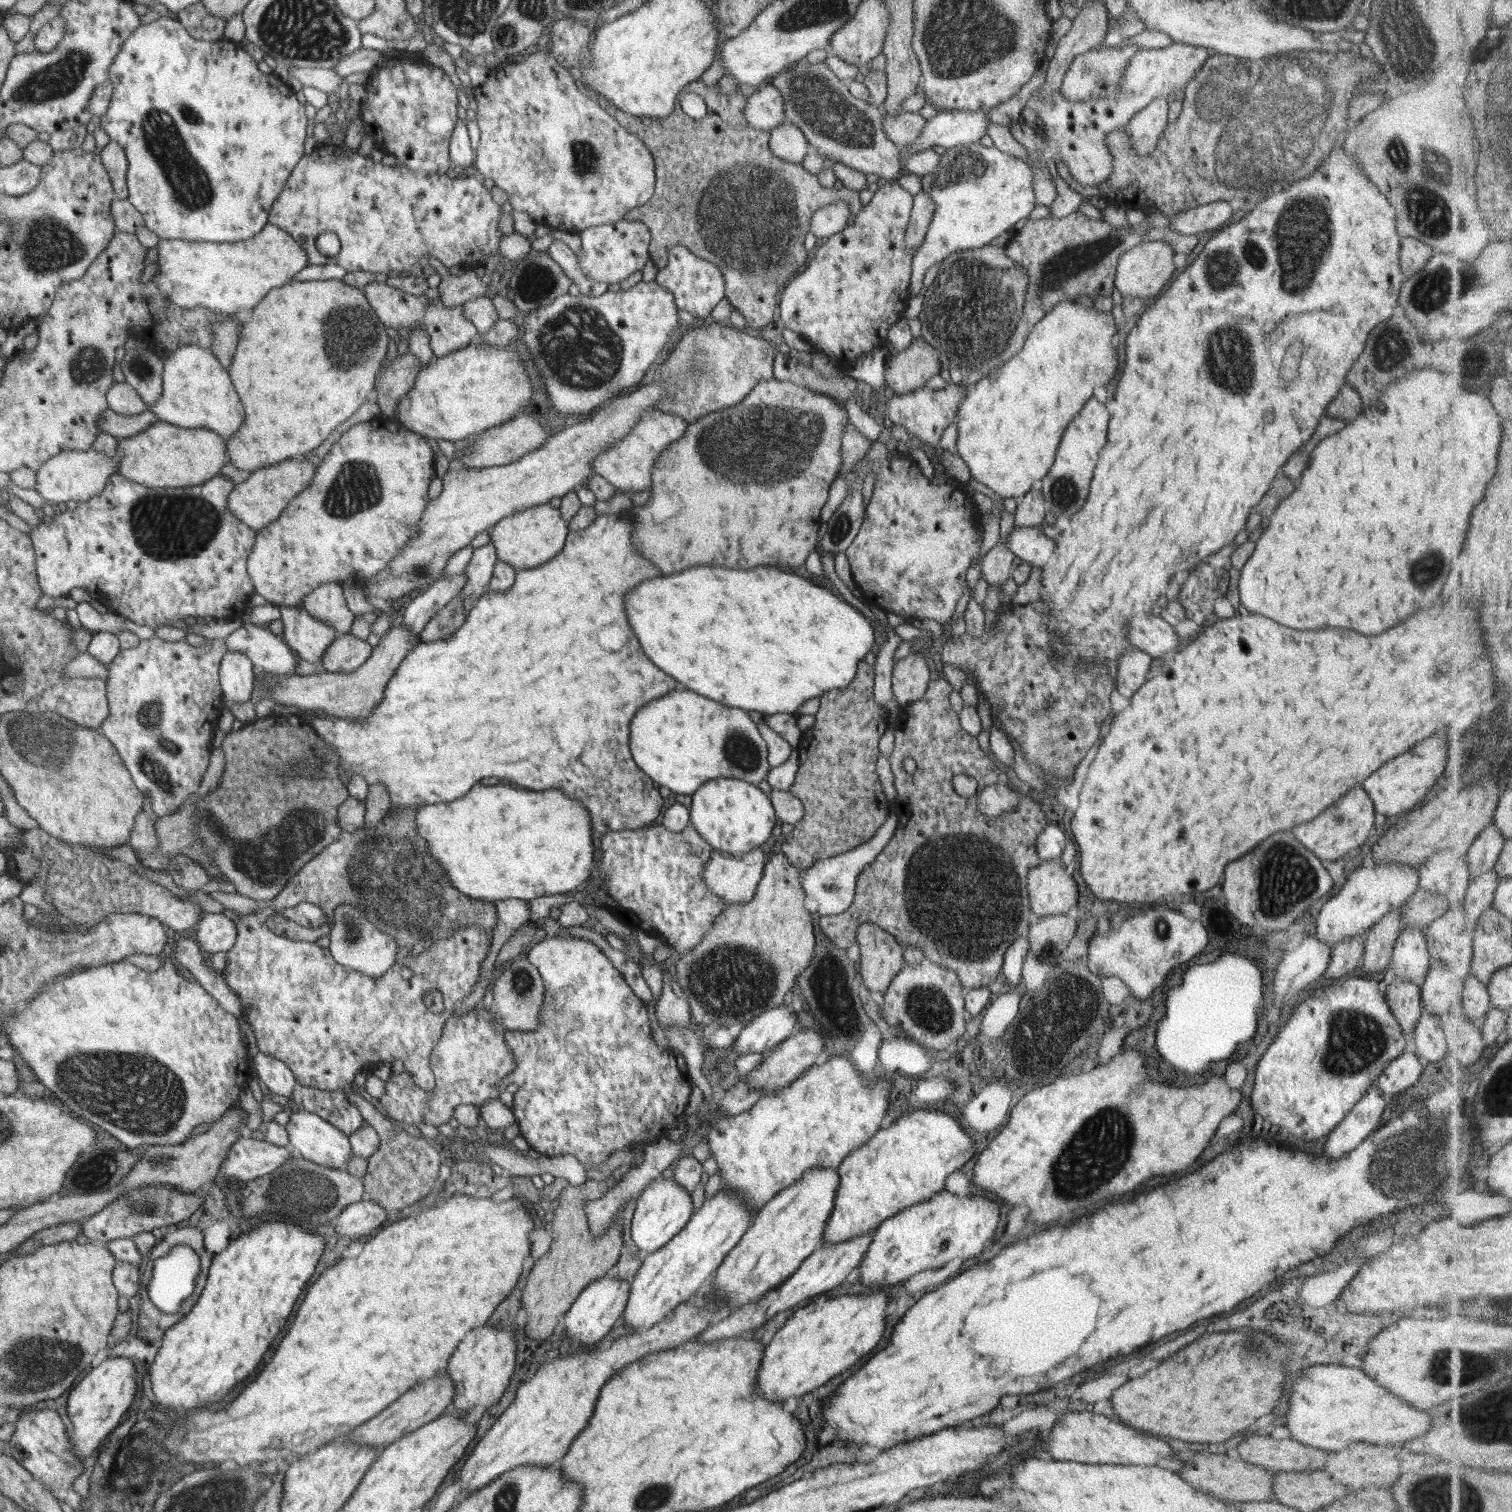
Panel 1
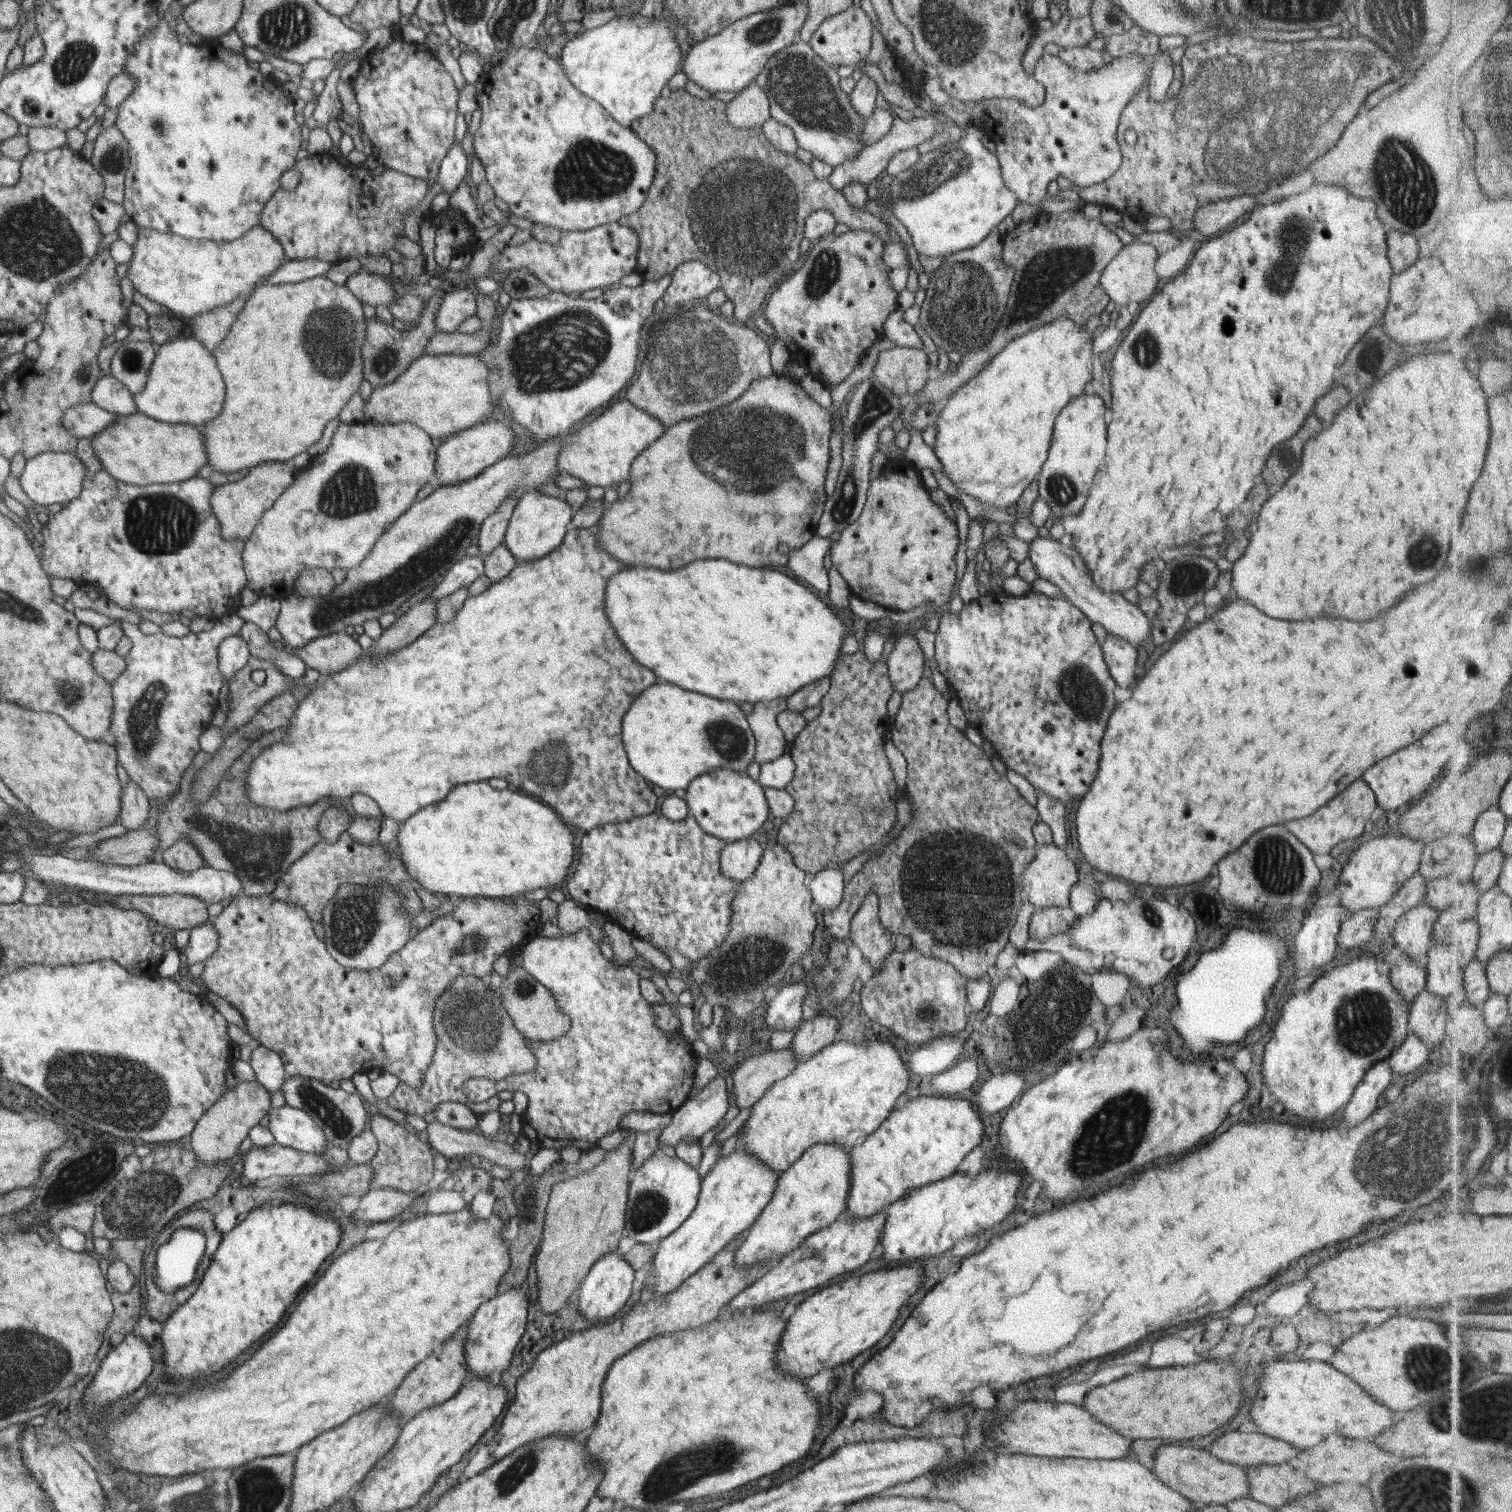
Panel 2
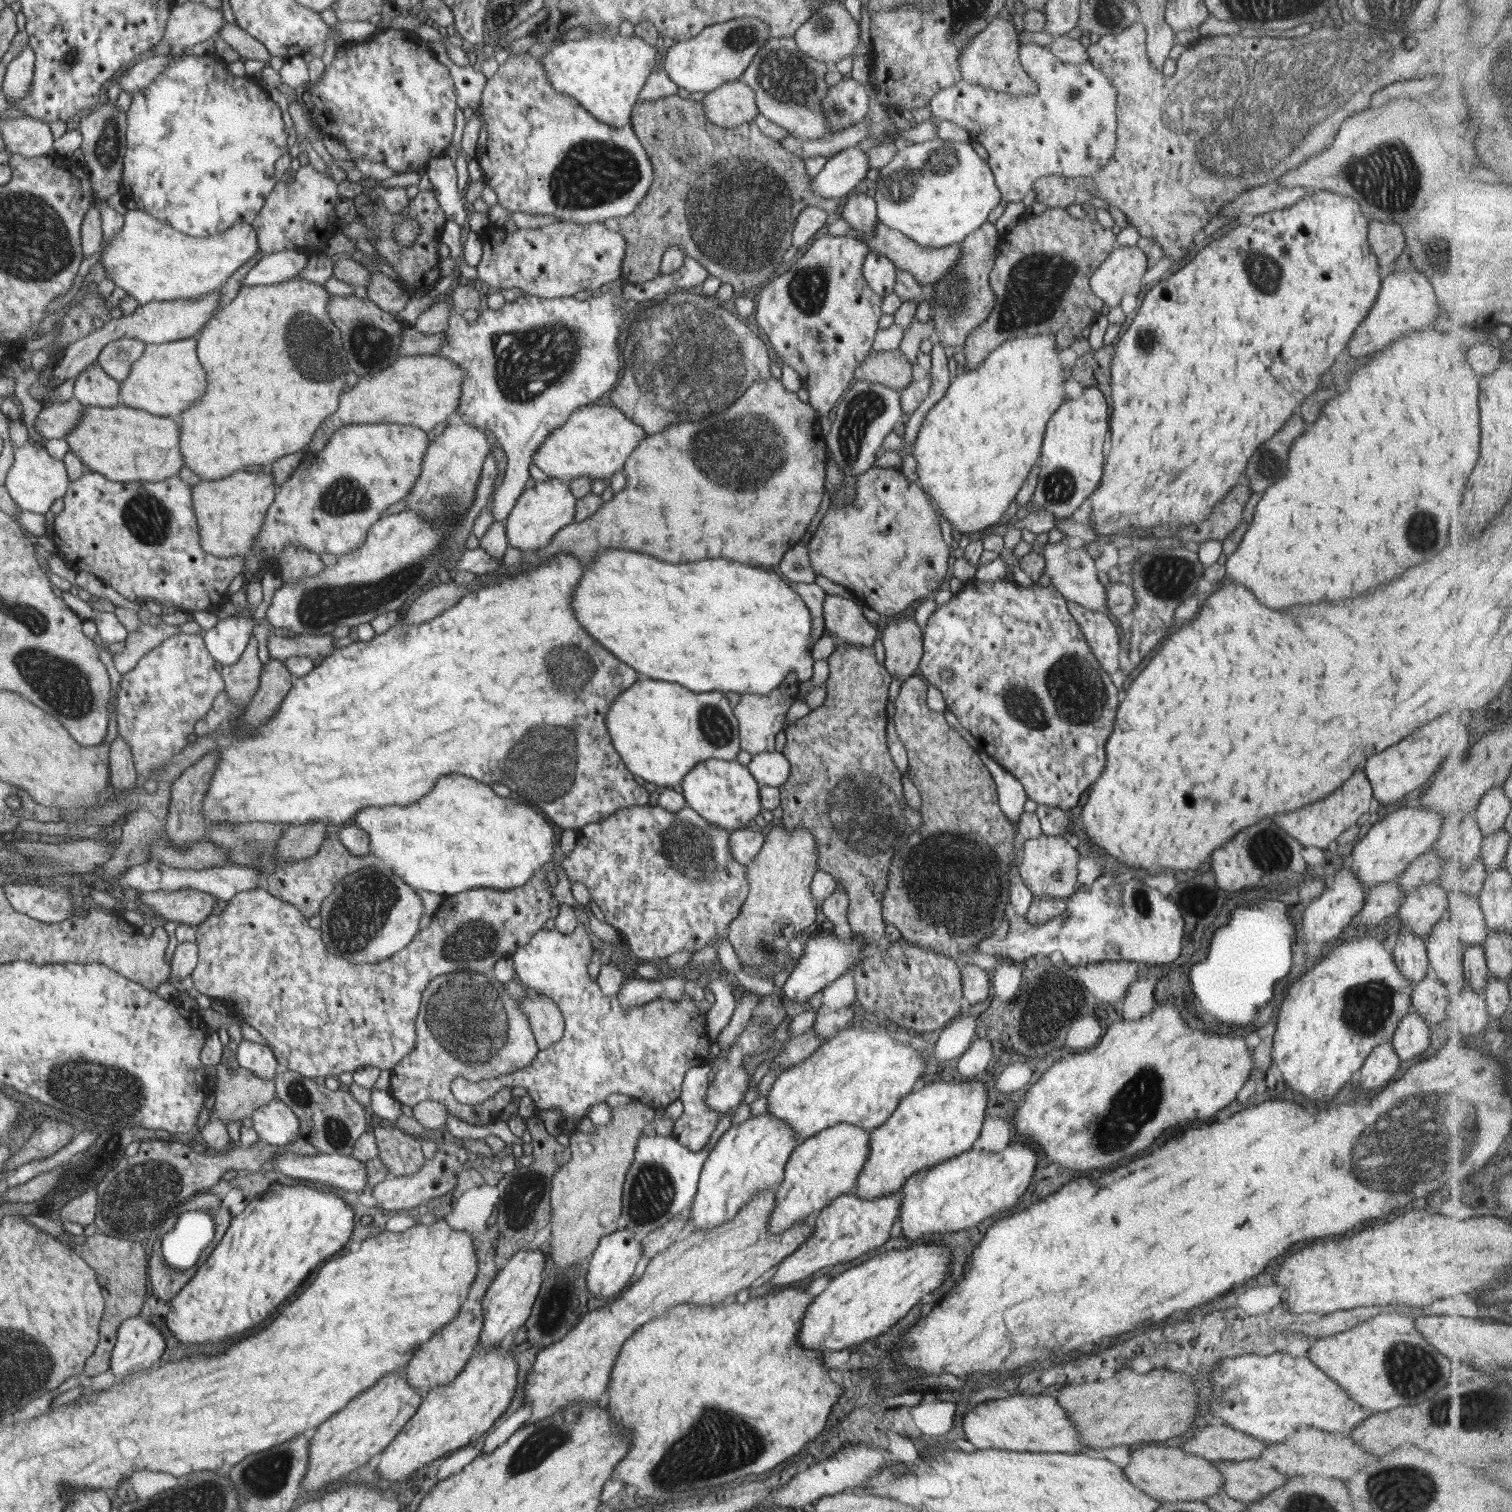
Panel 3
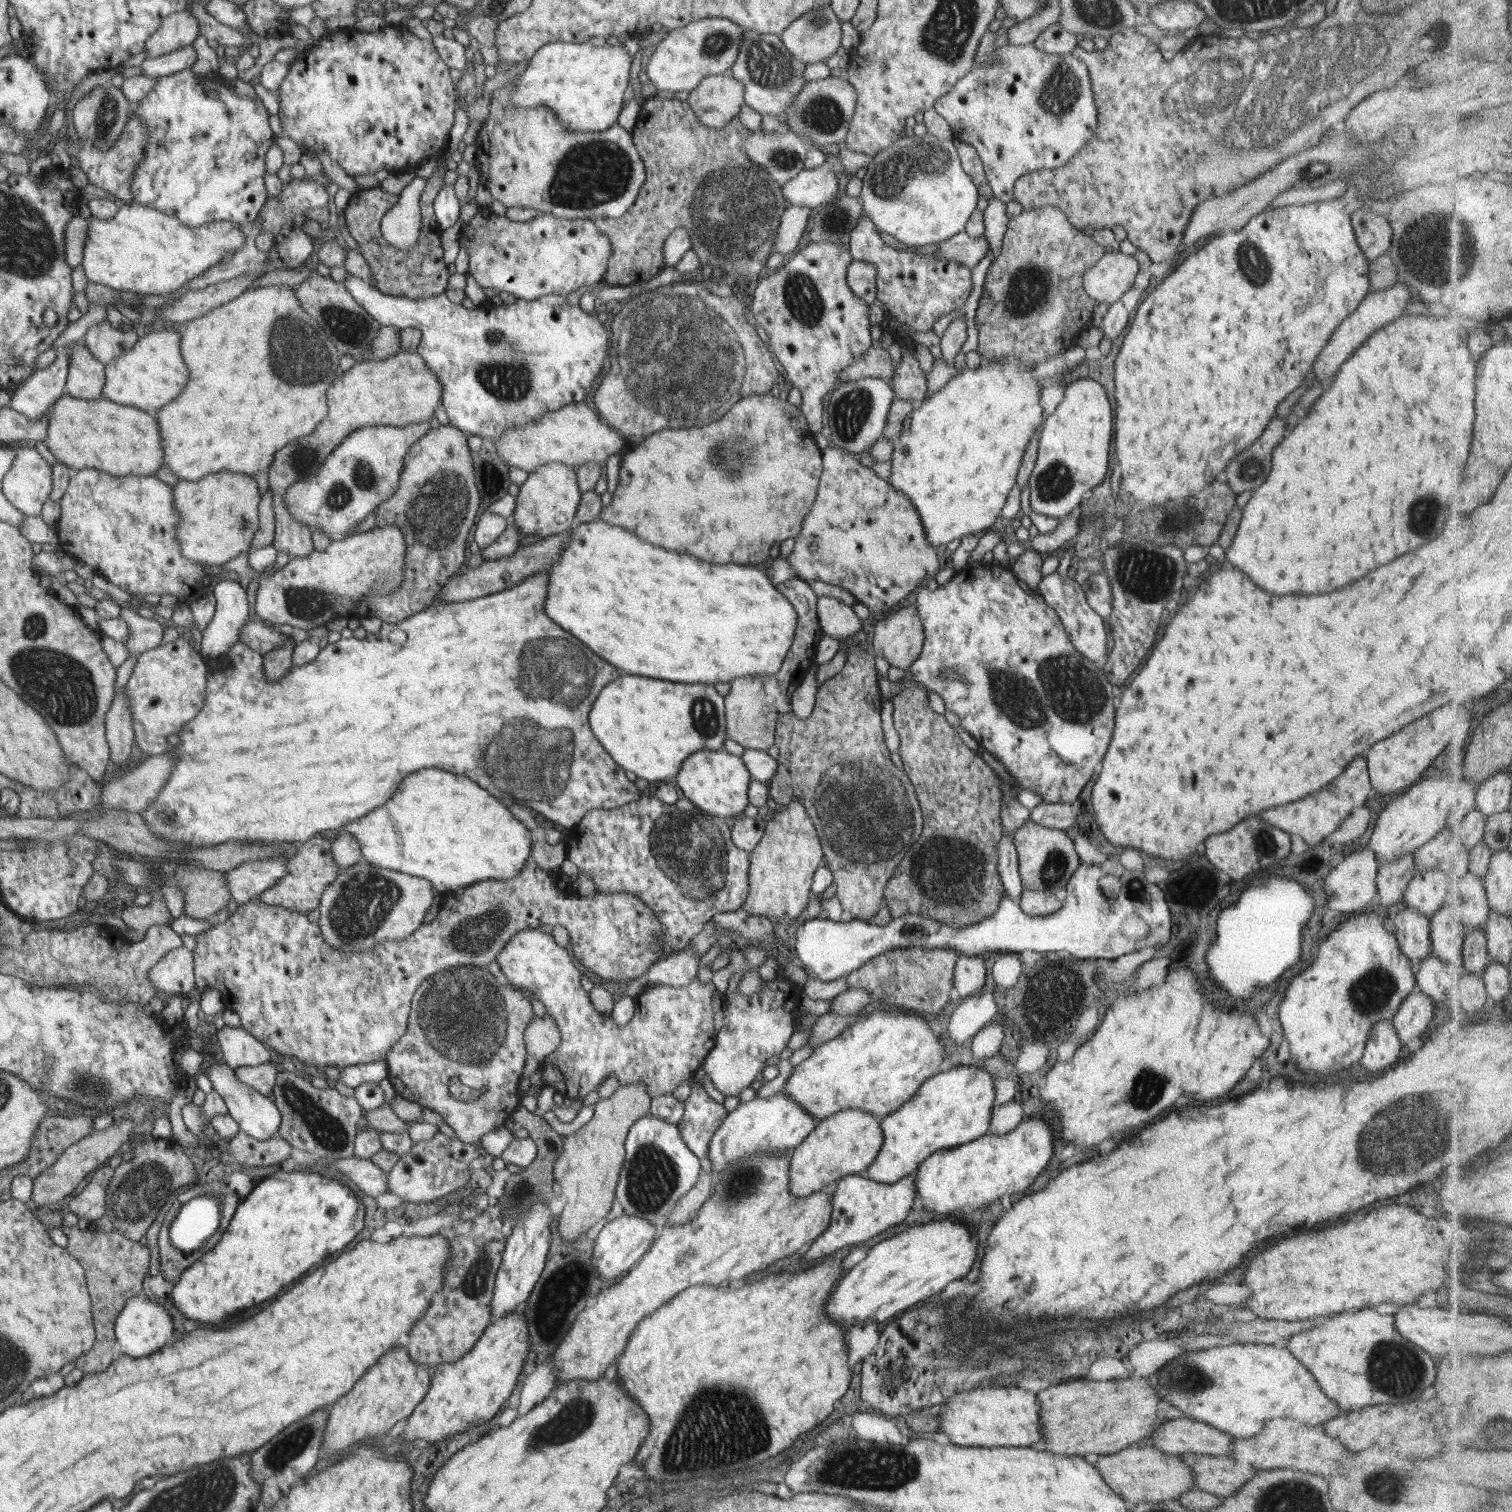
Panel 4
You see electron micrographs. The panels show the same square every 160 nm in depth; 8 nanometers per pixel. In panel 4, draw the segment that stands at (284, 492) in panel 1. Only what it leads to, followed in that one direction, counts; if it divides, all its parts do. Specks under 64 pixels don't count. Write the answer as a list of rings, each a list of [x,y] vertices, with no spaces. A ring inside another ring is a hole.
[[[221,471],[196,482],[178,480],[172,488],[175,491],[175,506],[181,514],[176,534],[179,535],[181,553],[186,558],[210,566],[221,566],[251,548],[254,534],[259,530],[261,501],[253,476]]]

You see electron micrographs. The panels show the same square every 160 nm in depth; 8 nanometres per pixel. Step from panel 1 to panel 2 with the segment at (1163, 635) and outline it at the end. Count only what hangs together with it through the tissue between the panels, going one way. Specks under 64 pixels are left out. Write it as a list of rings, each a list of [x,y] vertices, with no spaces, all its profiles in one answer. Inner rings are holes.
[[[1037,536],[1029,543],[1027,558],[1032,561],[1040,578],[1058,586],[1066,594],[1067,600],[1078,607],[1092,622],[1099,622],[1109,634],[1127,640],[1132,645],[1143,644],[1150,647],[1152,632],[1150,619],[1122,595],[1097,588],[1092,582],[1088,567],[1073,546],[1068,547],[1051,536]]]

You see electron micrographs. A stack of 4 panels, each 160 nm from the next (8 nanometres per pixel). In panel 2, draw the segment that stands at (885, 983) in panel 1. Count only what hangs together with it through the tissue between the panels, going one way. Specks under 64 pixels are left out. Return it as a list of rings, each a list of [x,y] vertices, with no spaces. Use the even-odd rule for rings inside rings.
[[[874,888],[868,891],[851,923],[848,942],[862,951],[873,971],[881,970],[896,946],[895,936],[880,923],[879,896]]]

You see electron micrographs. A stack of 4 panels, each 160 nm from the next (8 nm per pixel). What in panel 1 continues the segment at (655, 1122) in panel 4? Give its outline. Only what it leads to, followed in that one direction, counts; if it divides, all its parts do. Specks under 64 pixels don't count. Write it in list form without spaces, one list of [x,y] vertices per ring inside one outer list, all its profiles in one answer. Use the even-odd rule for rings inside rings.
[[[658,1174],[636,1201],[636,1210],[630,1224],[630,1236],[643,1255],[656,1252],[679,1234],[693,1216],[692,1195],[674,1179],[665,1180]]]

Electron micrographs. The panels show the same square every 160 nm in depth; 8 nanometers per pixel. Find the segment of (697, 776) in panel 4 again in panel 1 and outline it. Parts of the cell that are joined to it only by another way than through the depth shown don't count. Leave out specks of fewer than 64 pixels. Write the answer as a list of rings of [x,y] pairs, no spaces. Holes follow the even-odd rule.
[[[716,778],[704,783],[692,795],[691,825],[714,849],[740,857],[759,848],[770,838],[777,816],[769,796],[756,785],[736,778]]]

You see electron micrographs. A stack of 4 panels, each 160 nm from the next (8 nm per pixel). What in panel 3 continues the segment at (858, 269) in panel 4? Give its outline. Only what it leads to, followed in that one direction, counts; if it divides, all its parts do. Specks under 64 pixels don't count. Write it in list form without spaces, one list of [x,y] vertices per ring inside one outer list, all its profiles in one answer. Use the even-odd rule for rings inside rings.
[[[870,252],[862,265],[862,276],[866,280],[866,286],[870,286],[870,289],[883,297],[894,293],[896,268],[886,256]]]

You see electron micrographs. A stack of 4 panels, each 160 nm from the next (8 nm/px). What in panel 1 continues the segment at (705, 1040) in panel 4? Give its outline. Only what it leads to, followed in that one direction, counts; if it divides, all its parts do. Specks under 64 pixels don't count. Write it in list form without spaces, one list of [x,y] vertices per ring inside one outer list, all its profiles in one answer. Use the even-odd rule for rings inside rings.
[[[551,937],[543,939],[536,944],[529,952],[525,953],[528,960],[539,970],[543,977],[543,985],[546,987],[545,1004],[540,1012],[540,1026],[533,1031],[511,1031],[505,1032],[506,1041],[514,1051],[515,1059],[518,1059],[518,1065],[514,1072],[506,1076],[505,1082],[510,1082],[518,1086],[518,1090],[513,1093],[513,1103],[511,1111],[514,1113],[515,1122],[519,1125],[520,1134],[527,1140],[530,1147],[535,1148],[542,1155],[558,1157],[564,1154],[574,1155],[582,1164],[594,1166],[595,1164],[604,1164],[612,1153],[616,1150],[624,1150],[631,1142],[658,1141],[670,1133],[672,1126],[677,1124],[677,1119],[685,1112],[689,1103],[692,1090],[692,1080],[689,1075],[682,1054],[672,1048],[664,1048],[656,1045],[652,1039],[652,1024],[648,1016],[647,1003],[643,1002],[632,988],[626,983],[622,975],[612,962],[600,952],[600,948],[592,941],[585,939],[576,939],[569,937]]]

